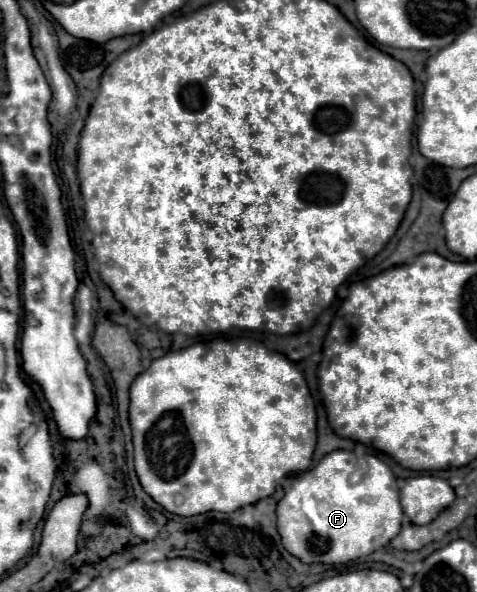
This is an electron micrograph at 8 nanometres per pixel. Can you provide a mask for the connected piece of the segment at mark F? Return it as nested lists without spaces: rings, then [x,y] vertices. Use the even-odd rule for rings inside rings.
[[[340,449],[324,455],[316,467],[296,477],[286,495],[278,501],[276,527],[284,549],[302,563],[348,563],[388,545],[400,533],[402,515],[398,485],[392,469],[374,455],[356,457],[352,451]]]

